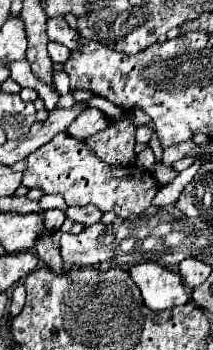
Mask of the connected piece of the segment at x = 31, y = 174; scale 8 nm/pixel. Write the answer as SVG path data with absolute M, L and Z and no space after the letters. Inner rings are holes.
M68 133L56 135L52 141L48 141L44 147L36 149L28 155L28 159L22 165L22 171L26 169L26 183L22 183L28 189L40 189L44 193L58 193L64 197L68 205L96 205L100 211L114 211L120 219L126 219L130 213L140 213L144 207L150 207L154 195L158 193L158 183L152 179L150 173L136 169L136 165L128 167L108 167L106 163L100 163L100 159L86 149L86 145L80 139L72 139Z

